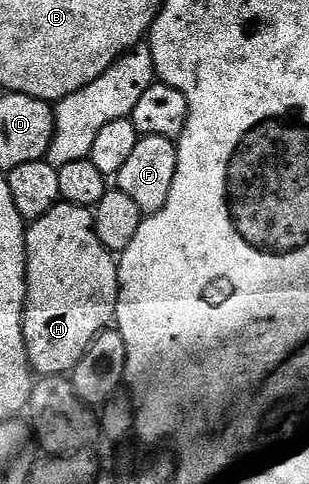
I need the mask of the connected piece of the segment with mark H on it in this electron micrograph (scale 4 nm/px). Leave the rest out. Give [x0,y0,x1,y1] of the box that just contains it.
[23,203,118,377]

